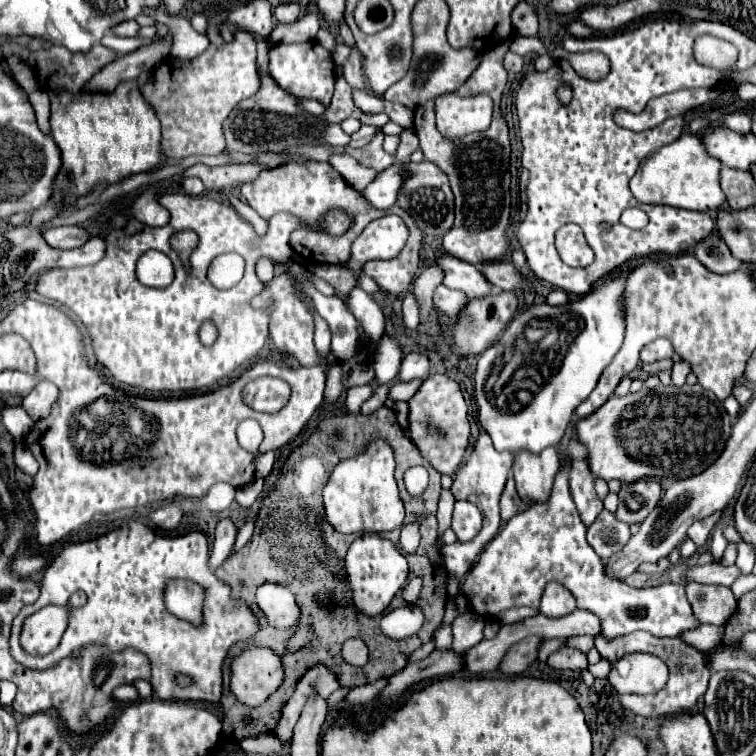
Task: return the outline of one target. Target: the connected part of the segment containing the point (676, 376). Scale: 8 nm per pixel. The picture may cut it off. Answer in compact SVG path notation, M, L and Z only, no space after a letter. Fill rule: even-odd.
M679 362L679 364L675 364L673 370L671 370L671 384L677 386L677 388L681 388L681 386L685 384L685 378L687 378L689 372L691 372L691 368L689 368L687 362Z

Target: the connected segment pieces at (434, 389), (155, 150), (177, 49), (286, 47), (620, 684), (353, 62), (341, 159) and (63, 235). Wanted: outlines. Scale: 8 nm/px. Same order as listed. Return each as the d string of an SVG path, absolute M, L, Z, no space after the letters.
M431 374L423 380L419 390L407 404L409 404L409 426L405 432L409 440L417 446L423 460L429 462L439 474L453 476L463 460L471 434L467 404L459 384L445 374Z
M151 72L133 82L119 84L111 94L51 92L51 136L61 150L61 168L53 180L51 202L75 204L99 184L115 184L139 172L151 172L161 162L161 124L153 108L139 92L139 84Z
M163 4L158 8L144 8L143 13L153 16L156 23L165 23L169 26L169 32L173 36L171 54L175 58L187 60L187 58L199 56L209 46L207 36L195 32L185 16L169 15Z
M303 42L303 44L275 44L269 52L269 70L275 82L299 98L315 98L325 108L331 104L333 84L335 84L335 64L331 60L331 52L325 50L319 42Z
M633 652L615 660L607 676L619 694L653 694L665 686L669 670L665 662L649 652Z
M351 48L351 56L343 66L343 76L351 88L359 88L359 90L365 88L365 78L361 72L361 52L357 48Z
M333 154L331 158L329 158L329 162L331 162L331 166L343 176L343 180L349 184L349 186L353 186L355 190L361 190L361 188L365 188L365 184L369 184L369 180L373 180L373 176L377 174L377 172L373 172L371 168L361 168L351 156L347 156L347 154Z
M55 226L45 232L45 242L53 248L79 248L83 246L91 234L81 226Z

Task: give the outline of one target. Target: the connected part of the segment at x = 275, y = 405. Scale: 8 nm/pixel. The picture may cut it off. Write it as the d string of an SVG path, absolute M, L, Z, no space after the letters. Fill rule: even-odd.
M269 376L251 380L243 388L243 400L257 412L279 412L287 404L291 394L289 385L283 380Z

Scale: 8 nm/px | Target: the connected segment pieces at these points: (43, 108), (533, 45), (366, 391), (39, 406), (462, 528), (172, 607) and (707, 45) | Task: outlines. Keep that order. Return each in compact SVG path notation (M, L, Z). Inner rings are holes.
M39 91L37 94L38 99L29 99L32 104L37 124L40 130L43 130L47 136L50 134L50 100L48 99L48 94L46 91Z
M514 37L509 50L520 56L529 53L541 55L546 52L544 44L538 37Z
M367 384L367 386L353 386L349 392L347 392L347 402L345 402L345 408L347 412L353 412L353 414L359 414L359 408L361 404L373 396L373 388Z
M39 382L31 392L29 392L29 404L27 404L27 414L37 422L49 416L53 404L59 398L59 388L51 382Z
M457 502L455 510L453 510L453 522L451 522L451 530L457 534L459 542L467 542L473 540L477 536L477 532L481 530L481 512L475 504L471 502Z
M173 580L165 590L165 604L169 612L185 620L189 618L191 624L201 624L201 600L201 588L183 580Z
M711 34L697 36L693 46L693 56L699 64L721 68L721 70L727 70L729 66L733 66L737 60L737 54L739 52L731 42L725 42Z

